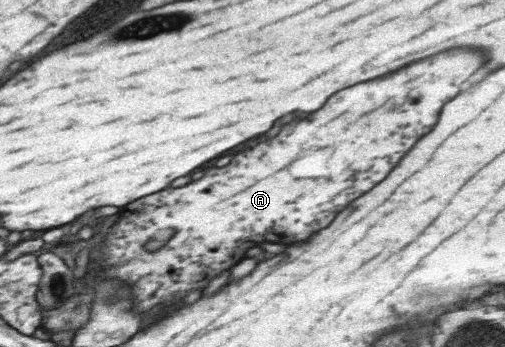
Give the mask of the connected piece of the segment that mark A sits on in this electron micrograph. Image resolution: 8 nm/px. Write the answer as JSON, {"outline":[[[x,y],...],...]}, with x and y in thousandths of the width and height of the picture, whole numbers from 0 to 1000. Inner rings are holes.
{"outline":[[[879,144],[875,156],[859,156],[855,167],[836,167],[836,179],[820,179],[820,190],[804,190],[804,202],[780,202],[780,213],[764,213],[764,225],[756,231],[741,225],[725,242],[701,242],[661,271],[661,282],[653,282],[653,294],[646,294],[638,317],[610,329],[598,352],[578,346],[570,357],[570,421],[562,369],[550,392],[539,398],[539,415],[535,403],[511,415],[511,467],[503,461],[503,427],[491,427],[471,438],[471,450],[463,444],[455,473],[440,478],[440,490],[416,484],[404,496],[400,513],[368,536],[341,548],[329,542],[313,559],[297,559],[297,571],[281,571],[273,582],[257,582],[257,594],[242,594],[234,611],[234,646],[222,651],[202,709],[202,726],[210,732],[202,755],[206,795],[246,807],[246,821],[257,833],[265,856],[257,890],[285,899],[301,882],[313,882],[313,865],[317,876],[341,876],[356,865],[376,830],[404,824],[412,801],[424,801],[432,784],[467,761],[479,744],[479,732],[495,715],[495,680],[503,703],[515,703],[523,692],[566,703],[570,669],[574,697],[606,692],[618,669],[650,651],[661,617],[673,611],[689,582],[697,582],[713,559],[729,553],[741,530],[749,530],[772,496],[772,484],[780,484],[784,467],[820,421],[820,409],[855,375],[855,363],[867,346],[875,300],[899,282],[911,259],[911,242],[958,179],[962,167],[950,144]],[[337,651],[345,663],[341,686],[333,686],[317,720],[289,726],[285,697],[313,686],[313,674],[321,663],[333,663]]]}

